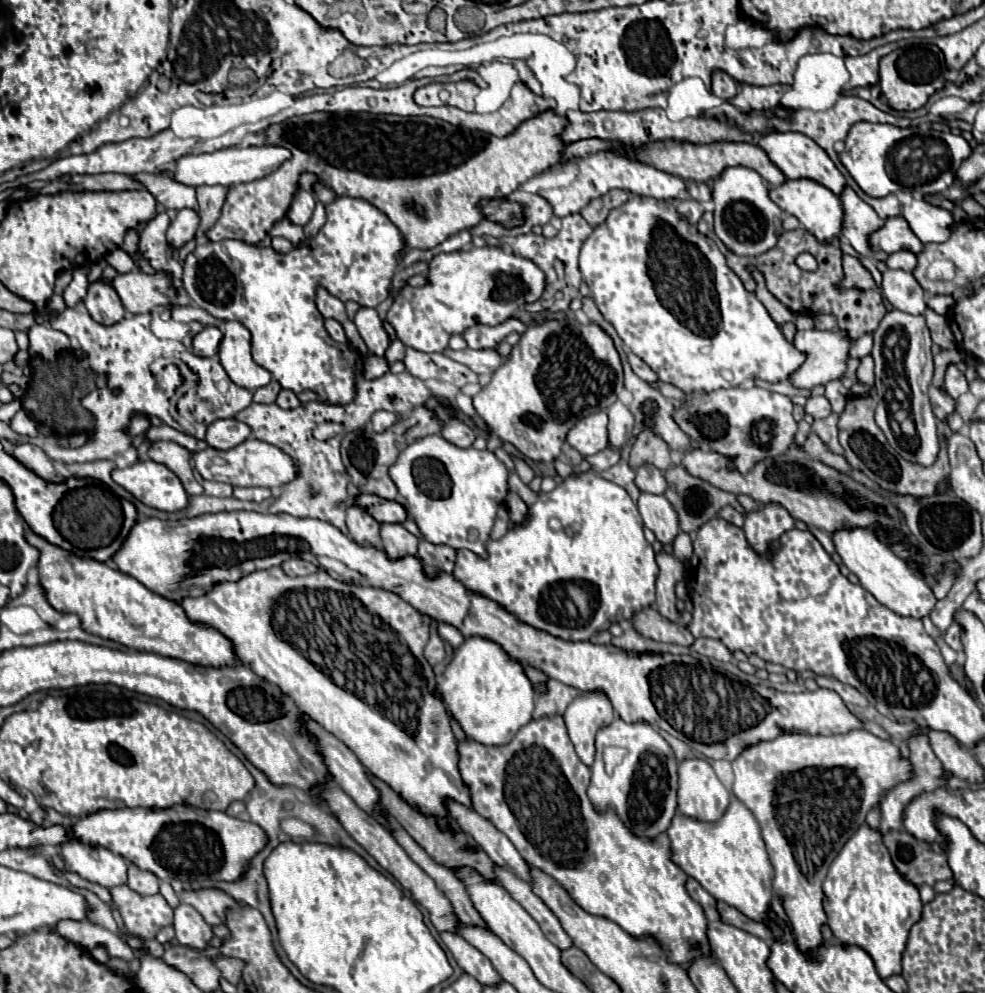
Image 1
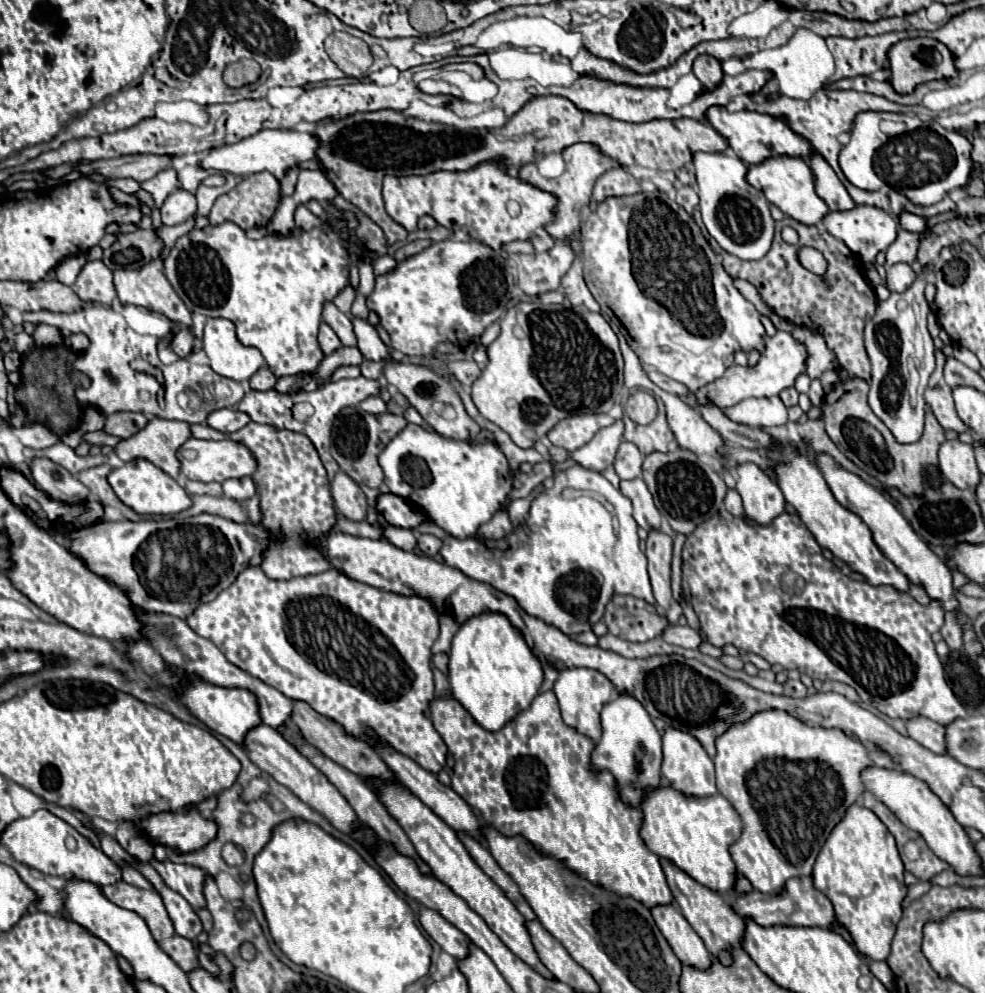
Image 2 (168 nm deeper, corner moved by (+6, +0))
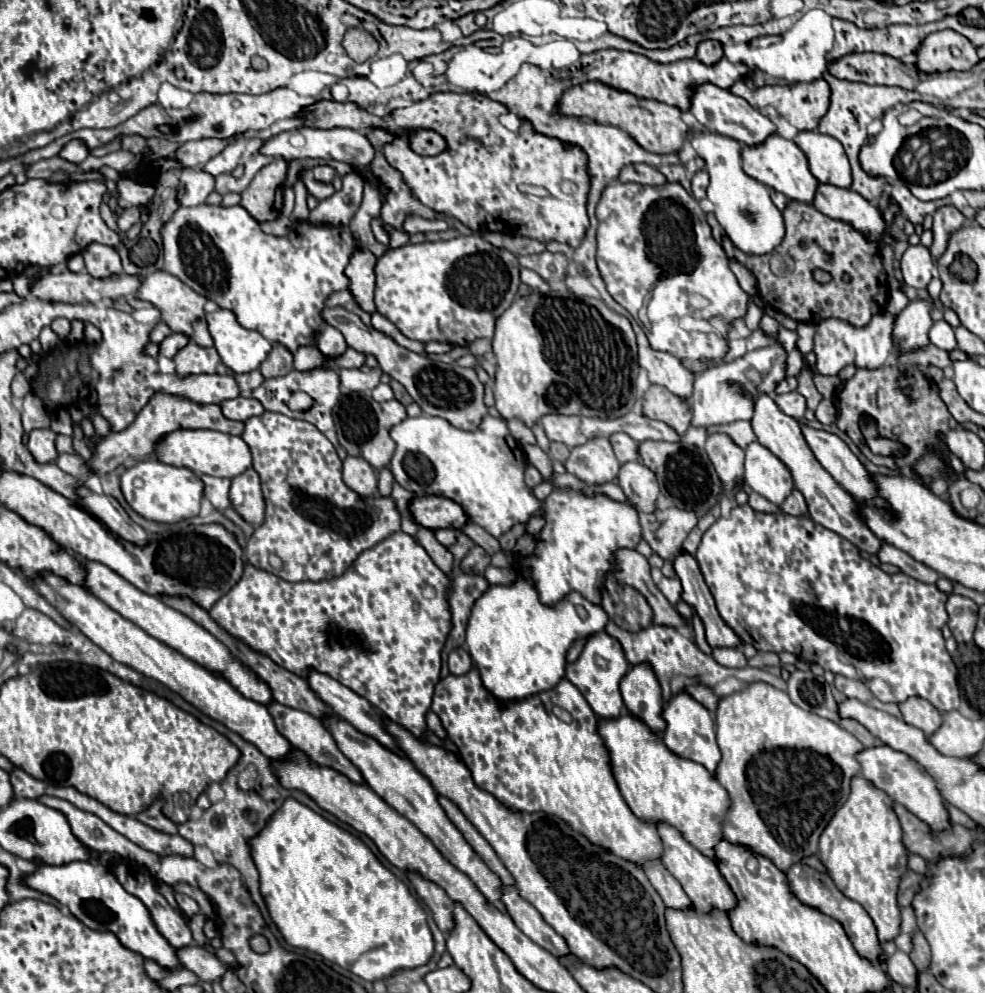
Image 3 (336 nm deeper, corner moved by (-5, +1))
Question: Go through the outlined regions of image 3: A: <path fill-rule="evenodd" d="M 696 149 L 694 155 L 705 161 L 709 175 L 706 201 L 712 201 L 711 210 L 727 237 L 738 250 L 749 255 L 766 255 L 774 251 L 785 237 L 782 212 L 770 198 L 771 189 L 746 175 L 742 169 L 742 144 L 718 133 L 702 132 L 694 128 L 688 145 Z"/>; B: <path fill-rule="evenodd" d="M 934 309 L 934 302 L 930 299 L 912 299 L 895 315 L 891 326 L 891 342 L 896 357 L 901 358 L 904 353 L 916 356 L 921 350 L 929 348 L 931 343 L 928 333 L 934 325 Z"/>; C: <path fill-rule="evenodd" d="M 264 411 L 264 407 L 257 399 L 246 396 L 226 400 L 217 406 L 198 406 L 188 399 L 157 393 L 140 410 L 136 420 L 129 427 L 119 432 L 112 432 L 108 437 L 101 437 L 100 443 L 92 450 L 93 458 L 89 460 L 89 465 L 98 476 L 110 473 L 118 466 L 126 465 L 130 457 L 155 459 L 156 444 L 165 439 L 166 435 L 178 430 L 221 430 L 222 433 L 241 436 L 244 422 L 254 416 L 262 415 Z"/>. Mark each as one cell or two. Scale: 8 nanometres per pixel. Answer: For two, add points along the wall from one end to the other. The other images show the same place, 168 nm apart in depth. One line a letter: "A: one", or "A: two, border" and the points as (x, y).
A: one
B: one
C: two, border (220, 405), (221, 412), (227, 418), (243, 423)

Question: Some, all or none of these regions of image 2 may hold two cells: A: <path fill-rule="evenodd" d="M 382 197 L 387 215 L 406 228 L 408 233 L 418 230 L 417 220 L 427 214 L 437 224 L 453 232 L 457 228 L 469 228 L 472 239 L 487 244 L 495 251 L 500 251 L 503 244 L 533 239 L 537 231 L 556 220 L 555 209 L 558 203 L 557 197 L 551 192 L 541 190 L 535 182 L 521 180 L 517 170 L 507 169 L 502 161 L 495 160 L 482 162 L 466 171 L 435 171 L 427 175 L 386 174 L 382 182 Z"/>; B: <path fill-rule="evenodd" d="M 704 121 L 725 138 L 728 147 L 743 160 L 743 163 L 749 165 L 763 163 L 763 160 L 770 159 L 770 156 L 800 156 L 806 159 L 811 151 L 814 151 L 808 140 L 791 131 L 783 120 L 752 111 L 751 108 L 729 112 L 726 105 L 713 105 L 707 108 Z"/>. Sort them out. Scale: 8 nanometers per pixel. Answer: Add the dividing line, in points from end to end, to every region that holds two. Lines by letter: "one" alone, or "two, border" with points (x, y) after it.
A: one
B: one

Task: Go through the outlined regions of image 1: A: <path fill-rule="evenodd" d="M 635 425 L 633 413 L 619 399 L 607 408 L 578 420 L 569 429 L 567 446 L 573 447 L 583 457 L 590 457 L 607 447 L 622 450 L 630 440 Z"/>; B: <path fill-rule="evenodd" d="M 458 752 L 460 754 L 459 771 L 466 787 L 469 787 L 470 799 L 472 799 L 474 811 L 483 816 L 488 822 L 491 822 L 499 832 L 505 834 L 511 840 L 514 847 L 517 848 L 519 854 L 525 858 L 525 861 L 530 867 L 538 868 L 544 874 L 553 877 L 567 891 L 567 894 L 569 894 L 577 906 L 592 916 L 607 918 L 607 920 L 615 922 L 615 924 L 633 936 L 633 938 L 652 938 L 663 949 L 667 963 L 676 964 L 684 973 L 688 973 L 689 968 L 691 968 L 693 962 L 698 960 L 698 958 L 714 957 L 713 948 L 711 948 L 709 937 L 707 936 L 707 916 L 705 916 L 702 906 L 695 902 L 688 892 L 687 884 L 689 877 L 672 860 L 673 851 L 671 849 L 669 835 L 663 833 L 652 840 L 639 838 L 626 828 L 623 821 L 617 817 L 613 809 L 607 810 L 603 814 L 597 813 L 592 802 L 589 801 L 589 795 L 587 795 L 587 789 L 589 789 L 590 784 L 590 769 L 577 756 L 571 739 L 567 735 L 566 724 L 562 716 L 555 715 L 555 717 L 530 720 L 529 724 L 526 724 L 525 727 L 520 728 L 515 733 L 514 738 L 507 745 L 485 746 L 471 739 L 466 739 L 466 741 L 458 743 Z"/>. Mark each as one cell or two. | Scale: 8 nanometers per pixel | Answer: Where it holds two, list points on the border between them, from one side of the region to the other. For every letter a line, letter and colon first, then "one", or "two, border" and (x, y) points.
A: two, border (606, 411), (607, 429), (609, 446)
B: one

